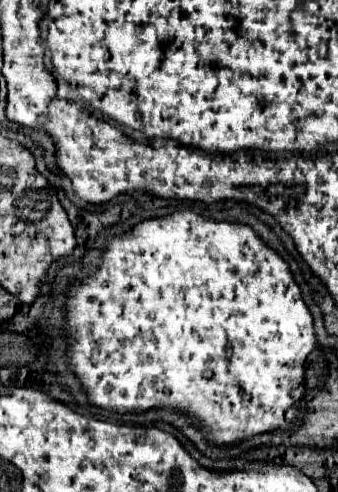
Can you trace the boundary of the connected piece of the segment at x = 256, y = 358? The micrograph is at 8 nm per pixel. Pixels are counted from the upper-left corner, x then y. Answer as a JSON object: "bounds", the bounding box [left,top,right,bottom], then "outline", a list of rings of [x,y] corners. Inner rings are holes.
{"bounds":[66,212,318,444],"outline":[[[174,212],[170,216],[158,220],[146,220],[138,224],[130,234],[114,236],[108,240],[106,252],[100,258],[100,268],[96,274],[76,282],[68,292],[66,302],[66,318],[68,318],[68,334],[70,334],[70,364],[74,374],[80,378],[82,386],[88,392],[88,400],[94,406],[124,412],[146,412],[150,408],[178,408],[198,418],[198,424],[212,432],[208,440],[214,444],[232,444],[244,438],[250,438],[260,432],[270,432],[276,428],[286,428],[286,410],[304,398],[302,380],[306,376],[306,360],[312,352],[318,354],[318,344],[312,328],[312,314],[306,308],[300,288],[294,282],[288,264],[270,250],[262,238],[248,226],[214,222],[210,218],[202,218],[194,212]],[[252,270],[264,270],[264,314],[252,314]]]}

